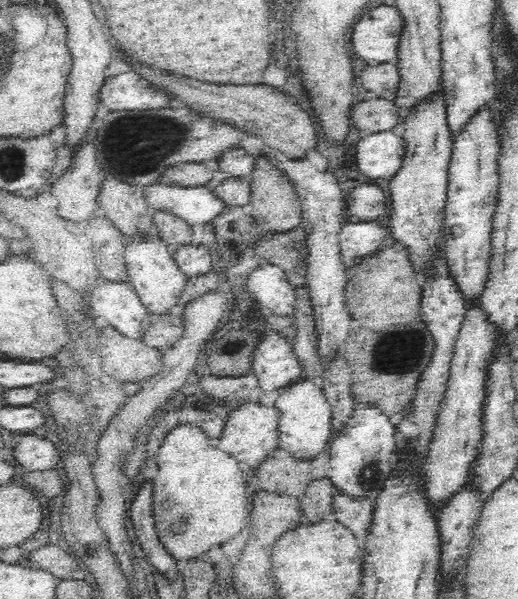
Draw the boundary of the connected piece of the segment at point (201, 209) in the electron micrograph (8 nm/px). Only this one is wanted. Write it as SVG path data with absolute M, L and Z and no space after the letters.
M148 184L141 187L151 212L173 214L188 224L206 224L213 221L222 210L224 202L215 195L212 187L176 186L175 184Z

